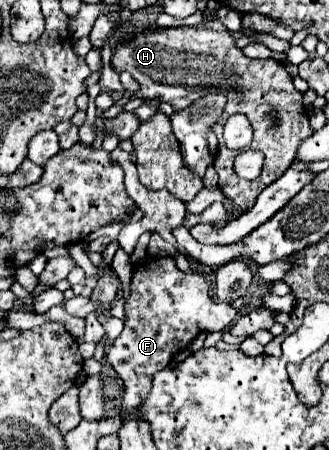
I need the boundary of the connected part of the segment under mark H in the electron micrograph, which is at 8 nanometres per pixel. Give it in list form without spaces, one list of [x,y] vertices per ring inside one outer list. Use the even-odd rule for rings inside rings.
[[[207,21],[195,27],[169,27],[169,29],[147,29],[135,35],[129,41],[119,41],[115,53],[111,57],[111,67],[121,73],[127,71],[139,83],[137,93],[131,99],[161,99],[169,101],[175,109],[185,109],[187,103],[207,95],[209,91],[221,91],[229,95],[227,107],[221,119],[215,123],[213,131],[217,135],[219,153],[215,157],[215,171],[219,175],[219,189],[233,201],[233,211],[243,207],[253,207],[257,195],[281,177],[289,165],[293,163],[295,151],[299,143],[311,135],[309,115],[303,107],[303,95],[293,87],[291,75],[285,67],[275,59],[251,59],[235,45],[235,37],[231,31],[219,21]],[[275,111],[279,115],[279,127],[273,127],[265,115]],[[243,113],[253,125],[253,143],[251,147],[261,149],[265,155],[263,177],[255,181],[245,181],[235,175],[233,161],[237,157],[235,151],[229,151],[223,143],[223,123],[235,115]]]

